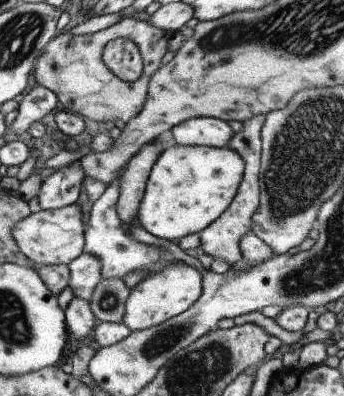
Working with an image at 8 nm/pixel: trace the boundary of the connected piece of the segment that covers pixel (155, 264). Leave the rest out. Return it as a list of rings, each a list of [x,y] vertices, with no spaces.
[[[118,176],[102,192],[102,195],[93,202],[88,214],[88,220],[82,228],[84,234],[84,246],[82,253],[90,254],[98,258],[100,262],[100,274],[102,279],[124,278],[130,272],[146,272],[154,274],[162,270],[166,264],[175,261],[166,249],[142,244],[136,241],[127,230],[122,227],[116,214],[116,200],[118,200]]]

